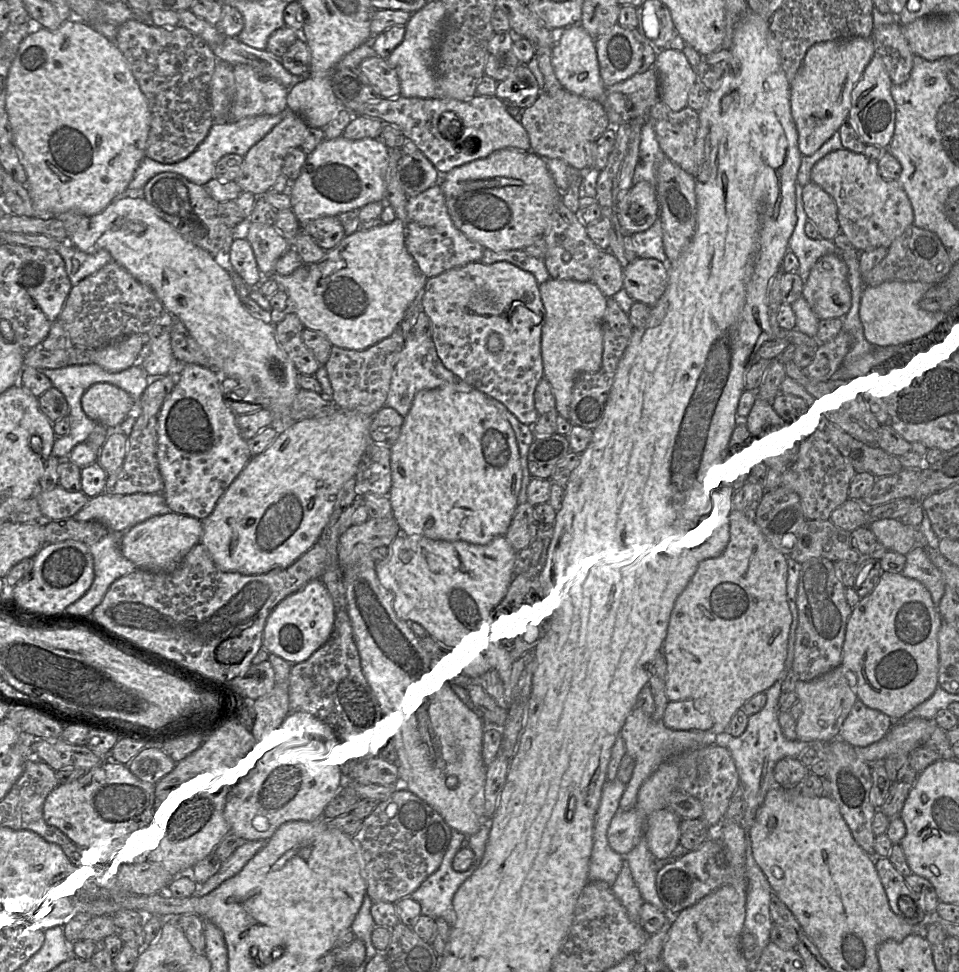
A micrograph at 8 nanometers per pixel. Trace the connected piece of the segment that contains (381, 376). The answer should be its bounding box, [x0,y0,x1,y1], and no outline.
[322,326,405,417]

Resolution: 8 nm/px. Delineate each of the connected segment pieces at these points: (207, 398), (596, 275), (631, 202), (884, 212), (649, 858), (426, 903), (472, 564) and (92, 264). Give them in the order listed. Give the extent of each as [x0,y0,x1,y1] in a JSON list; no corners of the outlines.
[[157,364,252,520],[591,251,623,298],[618,181,660,234],[811,149,914,252],[625,834,668,913],[410,830,480,927],[376,534,518,705],[57,241,112,286]]

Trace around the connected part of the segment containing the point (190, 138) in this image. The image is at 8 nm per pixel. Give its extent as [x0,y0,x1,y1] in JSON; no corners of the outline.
[115,19,217,164]

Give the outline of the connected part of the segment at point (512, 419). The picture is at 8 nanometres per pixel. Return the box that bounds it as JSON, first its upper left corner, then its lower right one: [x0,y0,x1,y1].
[489,398,535,503]

